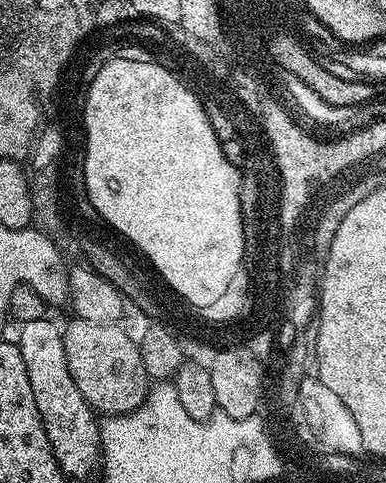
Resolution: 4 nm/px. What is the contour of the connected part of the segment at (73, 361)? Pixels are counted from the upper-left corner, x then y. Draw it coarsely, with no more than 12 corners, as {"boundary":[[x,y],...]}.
{"boundary":[[77,316],[68,372],[102,416],[131,414],[152,382],[121,325]]}

